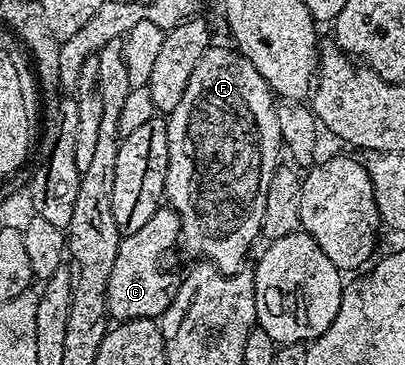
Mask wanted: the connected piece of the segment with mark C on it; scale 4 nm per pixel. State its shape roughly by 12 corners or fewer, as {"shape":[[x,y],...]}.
{"shape":[[163,204],[125,235],[108,282],[109,317],[161,319],[175,283],[162,257],[182,216]]}

